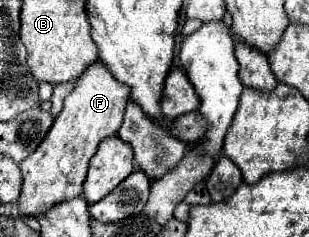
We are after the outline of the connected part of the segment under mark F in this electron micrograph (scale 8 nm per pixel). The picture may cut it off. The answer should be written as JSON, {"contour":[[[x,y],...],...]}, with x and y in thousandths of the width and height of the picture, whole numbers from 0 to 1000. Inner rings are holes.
{"contour":[[[304,262],[272,295],[239,380],[214,405],[201,473],[175,506],[129,616],[58,692],[78,751],[71,819],[58,835],[58,903],[117,911],[175,852],[265,819],[285,684],[317,608],[337,582],[369,574],[395,532],[414,422],[421,371],[408,354],[395,363],[395,346],[382,346],[330,262]]]}

